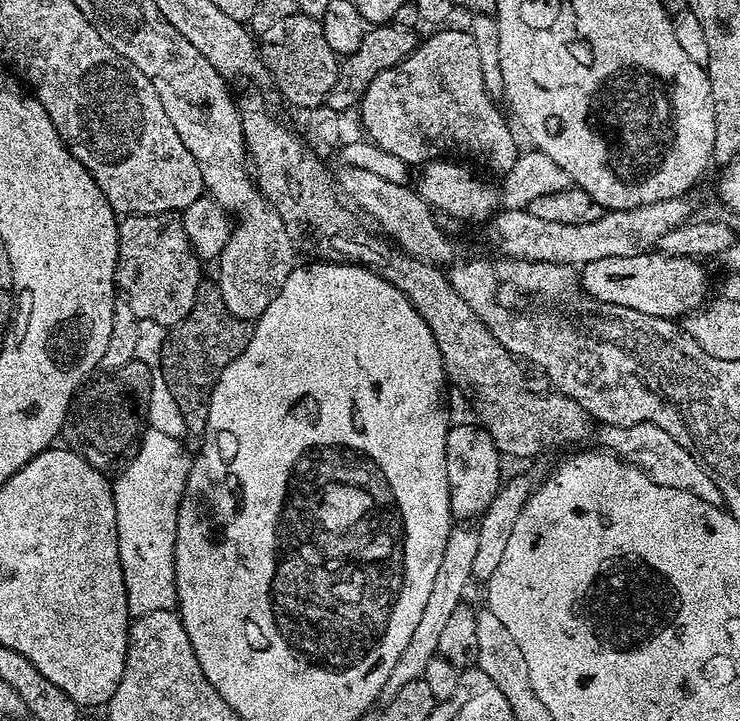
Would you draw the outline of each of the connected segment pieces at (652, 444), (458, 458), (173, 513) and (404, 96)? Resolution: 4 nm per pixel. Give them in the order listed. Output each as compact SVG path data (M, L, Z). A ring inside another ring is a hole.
M642 422L634 426L618 426L617 424L605 424L599 429L600 440L609 453L615 454L625 464L634 464L646 472L651 480L664 486L686 490L711 505L721 505L723 496L718 490L716 480L711 472L704 467L697 453L692 448L682 446L678 438L674 438L662 426Z
M453 423L446 434L446 482L450 494L450 510L460 522L467 521L464 520L467 516L475 517L485 512L502 483L502 454L487 428L476 424Z
M148 428L140 439L140 449L135 458L111 481L114 494L114 510L118 522L118 558L122 562L122 578L126 578L126 602L129 617L154 614L154 610L173 611L176 603L176 571L174 550L178 530L178 510L186 490L193 457L184 449L184 440L170 438L159 430Z
M441 27L433 31L436 32L433 36L428 36L425 40L423 37L412 53L398 62L398 66L382 70L382 74L378 74L374 82L370 82L358 105L360 120L368 131L365 132L367 139L382 146L382 150L390 150L409 166L443 157L451 153L448 152L451 148L457 148L460 152L469 152L470 155L485 160L497 174L503 174L510 170L510 166L514 166L521 154L521 149L516 148L513 125L507 115L504 117L500 113L500 108L496 105L499 103L486 90L486 82L482 78L482 58L478 54L478 46L474 46L471 31L464 29L463 32L460 28L452 27Z

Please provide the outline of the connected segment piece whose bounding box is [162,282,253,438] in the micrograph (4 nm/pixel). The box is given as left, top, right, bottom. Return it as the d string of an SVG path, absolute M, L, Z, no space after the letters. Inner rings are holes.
M201 283L194 306L182 322L178 322L172 328L168 329L168 337L164 340L162 346L162 374L169 382L175 382L174 386L169 387L168 393L172 399L172 404L178 410L182 410L182 419L186 421L186 430L193 437L203 437L208 419L210 418L210 398L214 394L214 386L220 380L222 370L246 350L246 346L252 337L253 325L247 320L240 320L226 308L226 302L223 301L219 287L215 283Z

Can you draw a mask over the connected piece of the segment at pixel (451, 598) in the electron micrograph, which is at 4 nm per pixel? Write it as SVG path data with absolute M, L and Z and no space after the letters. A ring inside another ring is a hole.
M468 526L453 527L452 532L446 538L446 550L442 550L442 562L438 566L438 574L434 577L434 587L430 590L430 599L426 601L426 606L422 609L422 618L418 622L418 627L410 637L410 642L406 642L406 650L398 654L398 663L394 670L390 670L390 678L386 678L386 686L383 695L385 697L398 694L406 682L414 682L421 679L426 670L426 662L430 662L440 650L438 641L442 638L442 629L447 625L448 619L458 610L458 606L465 599L464 591L468 584L473 583L474 558L478 551L478 534L475 527Z

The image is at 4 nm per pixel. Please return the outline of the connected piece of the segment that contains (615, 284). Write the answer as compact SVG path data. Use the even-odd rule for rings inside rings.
M659 250L630 258L598 258L598 262L583 265L582 283L593 300L630 306L630 310L642 310L642 314L683 318L709 299L708 272L700 264L691 256L667 256Z

